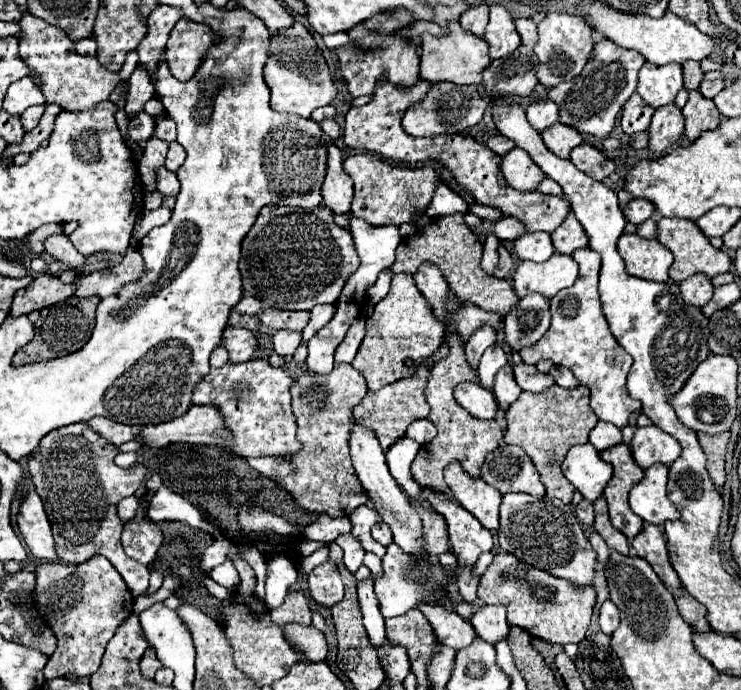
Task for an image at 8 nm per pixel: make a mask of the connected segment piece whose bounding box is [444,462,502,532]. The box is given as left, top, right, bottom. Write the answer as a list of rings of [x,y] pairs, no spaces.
[[[456,462],[450,464],[450,468],[446,466],[444,478],[454,496],[458,498],[460,506],[472,512],[484,524],[484,528],[496,532],[502,494],[496,488],[486,486],[482,478],[470,478]]]

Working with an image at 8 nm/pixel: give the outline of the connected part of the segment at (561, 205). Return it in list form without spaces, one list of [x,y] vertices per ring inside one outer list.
[[[418,80],[416,86],[396,86],[390,82],[380,82],[376,86],[376,92],[372,96],[372,102],[360,108],[352,108],[346,114],[344,124],[344,142],[350,148],[364,150],[364,152],[376,152],[384,158],[390,158],[398,164],[424,164],[428,160],[438,160],[444,166],[448,166],[456,178],[456,182],[478,202],[486,206],[500,208],[506,216],[518,218],[528,232],[548,232],[552,234],[568,216],[570,204],[564,198],[558,196],[546,196],[542,192],[520,192],[508,186],[500,172],[500,156],[490,152],[484,144],[478,144],[474,138],[466,134],[442,134],[434,138],[416,138],[402,130],[402,114],[408,106],[418,104],[432,84],[426,84],[426,80]]]

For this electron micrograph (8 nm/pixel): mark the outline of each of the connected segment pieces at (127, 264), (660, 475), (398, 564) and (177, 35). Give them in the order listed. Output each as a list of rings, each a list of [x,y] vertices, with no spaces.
[[[130,246],[122,258],[120,264],[92,272],[92,274],[80,274],[76,278],[76,296],[112,296],[122,290],[128,282],[138,282],[144,276],[144,260],[136,246]]]
[[[654,464],[644,472],[644,478],[630,490],[630,508],[648,524],[664,524],[678,520],[678,510],[666,492],[668,468]]]
[[[394,542],[388,546],[388,552],[382,558],[382,566],[384,566],[384,576],[374,580],[374,592],[378,596],[384,618],[402,616],[410,608],[416,608],[418,602],[438,604],[438,600],[444,596],[448,588],[448,578],[458,576],[458,570],[454,574],[448,574],[448,570],[442,568],[440,564],[430,564],[430,562],[416,560],[414,556],[404,554]]]
[[[180,18],[170,32],[164,62],[170,68],[170,74],[180,82],[186,82],[194,76],[202,64],[204,54],[212,48],[212,30],[206,24],[196,24],[188,18]]]

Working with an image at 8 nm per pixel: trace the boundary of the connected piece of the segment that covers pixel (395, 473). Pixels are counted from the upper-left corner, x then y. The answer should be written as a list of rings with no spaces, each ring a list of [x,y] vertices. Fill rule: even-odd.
[[[406,436],[400,438],[400,440],[388,450],[388,454],[386,454],[388,468],[390,468],[392,478],[398,480],[398,486],[400,486],[412,500],[416,500],[416,502],[418,502],[422,508],[426,508],[426,510],[434,510],[432,504],[424,498],[422,488],[416,484],[416,480],[414,480],[412,474],[410,474],[410,464],[412,464],[412,460],[416,458],[418,448],[420,448],[418,442],[410,440],[410,438],[406,438]]]

